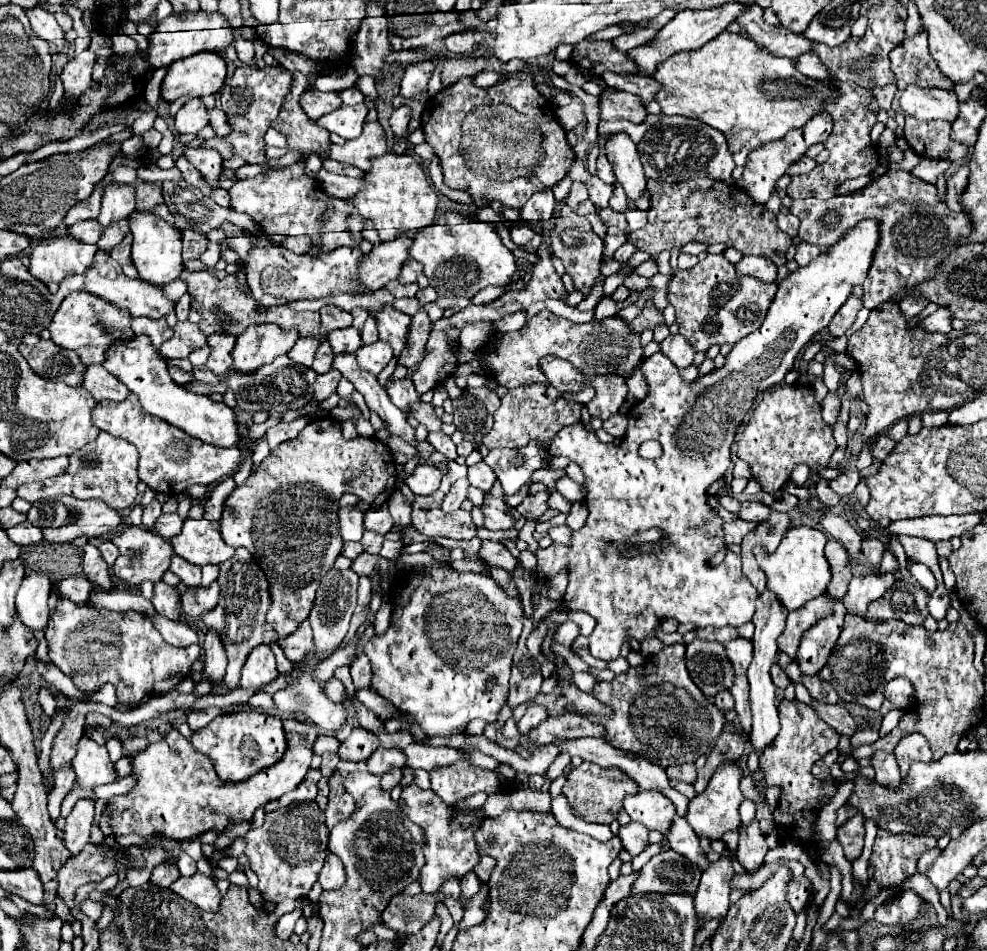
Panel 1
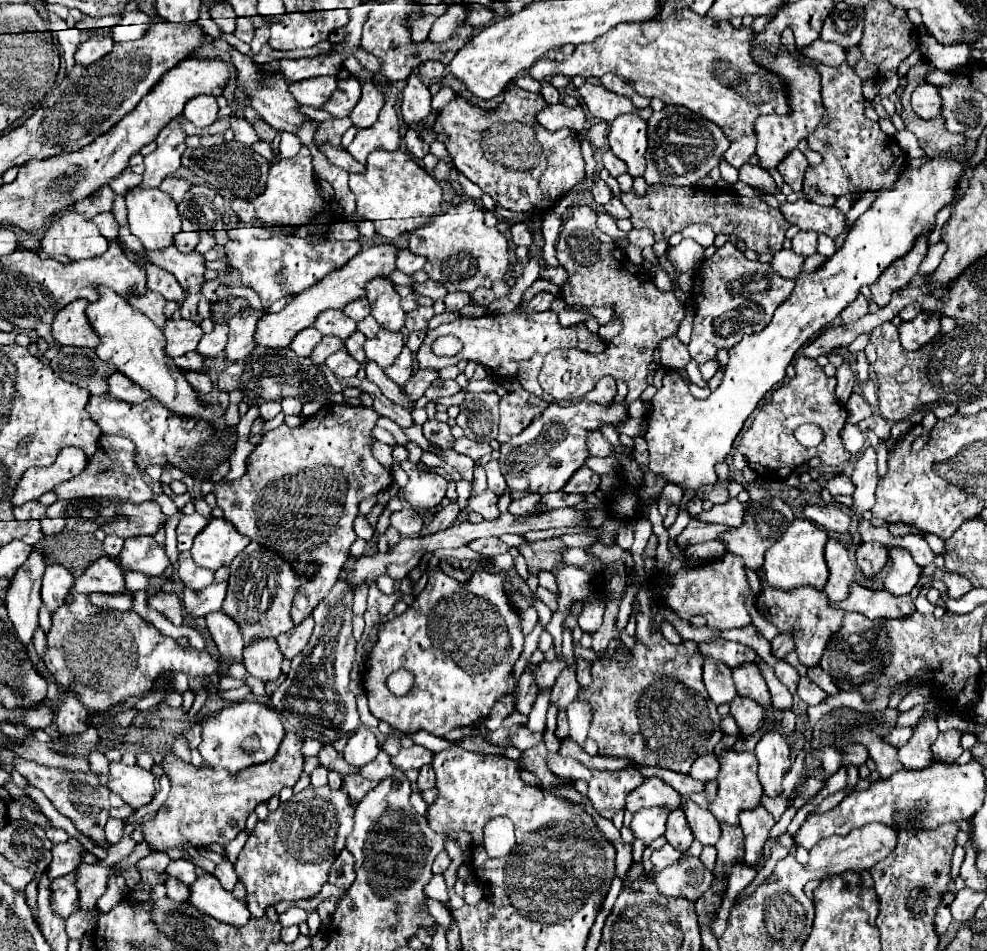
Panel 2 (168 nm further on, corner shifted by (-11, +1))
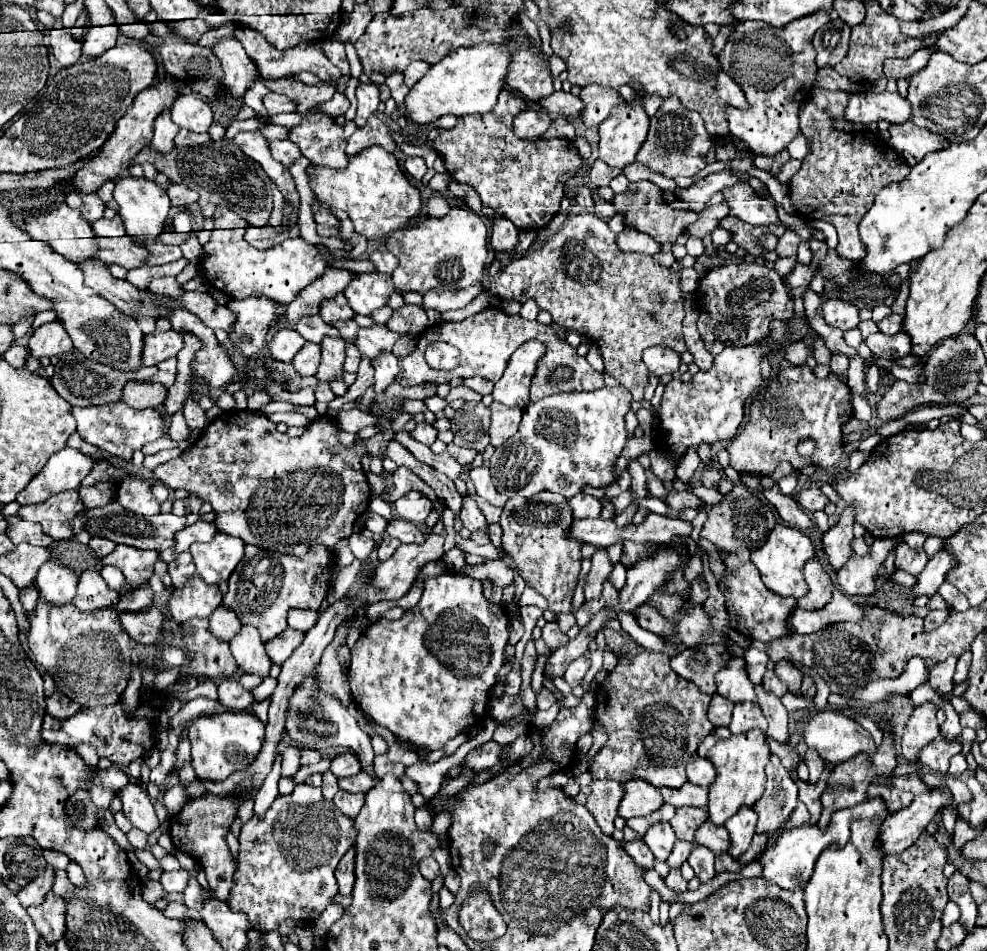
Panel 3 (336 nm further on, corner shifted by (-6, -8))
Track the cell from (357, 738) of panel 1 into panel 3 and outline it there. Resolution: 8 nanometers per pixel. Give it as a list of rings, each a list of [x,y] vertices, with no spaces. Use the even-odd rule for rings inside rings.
[[[345,752],[345,754],[339,754],[337,758],[331,760],[331,772],[337,774],[337,778],[347,778],[347,776],[353,776],[361,770],[361,764],[359,760],[355,758],[355,754],[351,752]]]

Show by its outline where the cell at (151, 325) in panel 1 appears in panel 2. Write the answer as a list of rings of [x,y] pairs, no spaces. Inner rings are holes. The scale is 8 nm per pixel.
[[[148,291],[146,295],[138,295],[138,297],[132,295],[132,297],[128,297],[128,303],[130,303],[136,311],[144,313],[146,317],[150,317],[160,329],[164,329],[164,325],[166,325],[168,319],[170,319],[170,317],[164,315],[164,305],[166,305],[166,301],[164,301],[164,297],[160,297],[160,293]]]

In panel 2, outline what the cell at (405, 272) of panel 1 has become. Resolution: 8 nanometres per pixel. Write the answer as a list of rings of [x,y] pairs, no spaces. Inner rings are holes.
[[[402,249],[400,255],[398,255],[398,259],[396,259],[396,267],[398,267],[402,273],[406,273],[406,275],[414,275],[414,273],[422,271],[424,263],[426,263],[424,257],[418,257],[418,255],[410,253],[408,249]]]

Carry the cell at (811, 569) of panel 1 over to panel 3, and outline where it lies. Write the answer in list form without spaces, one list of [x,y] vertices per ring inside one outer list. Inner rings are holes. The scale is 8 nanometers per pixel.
[[[777,524],[771,530],[771,534],[767,536],[767,542],[759,550],[751,552],[751,562],[757,566],[763,584],[771,592],[775,592],[779,596],[801,598],[807,592],[807,584],[803,580],[803,566],[813,556],[815,556],[815,546],[813,546],[813,542],[801,530]]]

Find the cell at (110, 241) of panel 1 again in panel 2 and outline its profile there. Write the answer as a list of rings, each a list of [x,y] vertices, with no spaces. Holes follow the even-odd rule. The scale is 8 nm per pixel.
[[[116,195],[116,201],[113,203],[112,212],[120,226],[124,226],[128,223],[127,207],[124,195]]]

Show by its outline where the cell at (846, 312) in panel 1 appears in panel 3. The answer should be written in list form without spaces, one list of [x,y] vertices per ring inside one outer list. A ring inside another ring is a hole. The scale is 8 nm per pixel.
[[[827,298],[821,304],[823,310],[823,318],[829,326],[833,328],[841,328],[841,330],[851,330],[857,328],[859,324],[859,310],[853,304],[847,304],[839,298]]]

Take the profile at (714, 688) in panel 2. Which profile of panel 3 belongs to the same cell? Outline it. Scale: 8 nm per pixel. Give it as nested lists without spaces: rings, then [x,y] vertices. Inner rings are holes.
[[[715,694],[709,706],[709,720],[713,722],[713,726],[729,726],[731,712],[733,712],[733,702],[727,702],[727,698]]]

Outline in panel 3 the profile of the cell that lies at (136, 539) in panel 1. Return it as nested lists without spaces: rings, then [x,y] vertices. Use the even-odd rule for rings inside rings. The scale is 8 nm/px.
[[[119,544],[117,550],[113,550],[101,562],[117,566],[123,572],[127,584],[137,588],[137,586],[145,586],[149,582],[157,556],[159,556],[159,552],[155,552],[155,550],[135,550],[131,546]]]

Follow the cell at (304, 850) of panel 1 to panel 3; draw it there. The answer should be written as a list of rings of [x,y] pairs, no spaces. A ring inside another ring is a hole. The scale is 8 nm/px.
[[[299,784],[287,796],[275,798],[271,808],[263,818],[253,816],[247,824],[241,826],[239,834],[239,858],[235,872],[235,888],[231,892],[231,900],[227,902],[231,910],[247,914],[253,926],[263,930],[277,930],[283,920],[303,920],[313,922],[319,914],[333,902],[339,892],[335,880],[335,868],[341,856],[355,842],[355,826],[353,820],[343,816],[343,812],[329,800],[321,796],[321,788],[311,784]]]

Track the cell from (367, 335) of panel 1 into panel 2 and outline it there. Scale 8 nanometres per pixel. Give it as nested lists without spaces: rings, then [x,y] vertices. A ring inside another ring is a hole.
[[[370,315],[368,319],[364,319],[364,321],[360,321],[360,323],[358,323],[358,331],[362,331],[368,339],[372,339],[372,337],[380,331],[380,325],[378,325],[378,321]]]

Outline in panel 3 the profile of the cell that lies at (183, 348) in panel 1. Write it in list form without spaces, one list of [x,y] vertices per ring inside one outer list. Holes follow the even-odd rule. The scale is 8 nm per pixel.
[[[151,332],[143,336],[143,366],[155,366],[165,358],[177,356],[183,348],[183,336],[179,332]]]

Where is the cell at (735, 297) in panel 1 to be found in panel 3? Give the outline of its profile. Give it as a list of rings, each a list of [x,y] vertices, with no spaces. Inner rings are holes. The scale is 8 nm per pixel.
[[[727,264],[721,268],[711,268],[699,282],[697,288],[697,300],[699,300],[699,308],[701,308],[701,316],[697,322],[699,334],[705,342],[705,348],[717,356],[725,346],[747,346],[747,344],[755,344],[757,340],[763,340],[765,336],[769,336],[771,332],[771,322],[779,320],[783,324],[787,324],[793,318],[793,302],[789,300],[787,292],[785,292],[785,284],[779,278],[779,274],[775,270],[767,270],[761,264]]]

